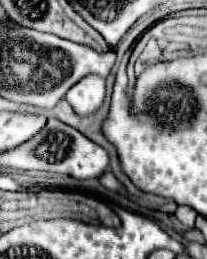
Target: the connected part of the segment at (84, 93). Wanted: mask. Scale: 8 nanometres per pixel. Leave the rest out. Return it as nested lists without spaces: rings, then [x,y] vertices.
[[[90,74],[90,76],[84,76],[78,84],[74,84],[68,90],[66,100],[72,104],[76,114],[88,116],[102,106],[104,94],[106,94],[104,78],[100,78],[96,74]]]

